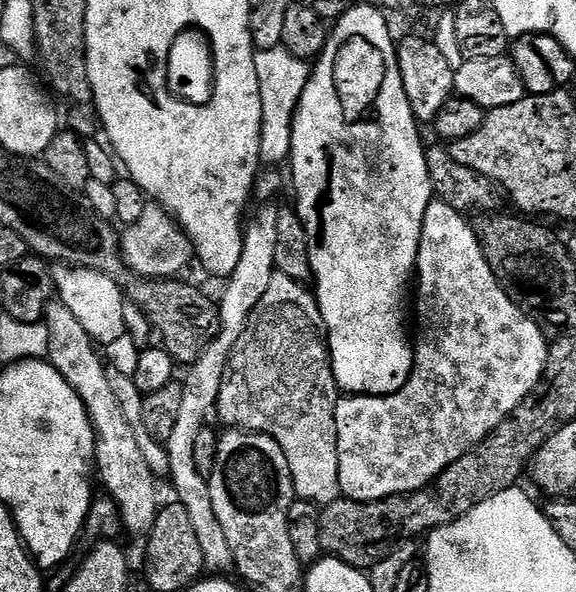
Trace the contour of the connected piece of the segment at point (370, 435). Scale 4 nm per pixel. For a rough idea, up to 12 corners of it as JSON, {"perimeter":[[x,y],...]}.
{"perimeter":[[426,209],[412,376],[336,405],[343,498],[423,491],[549,340],[473,224]]}

